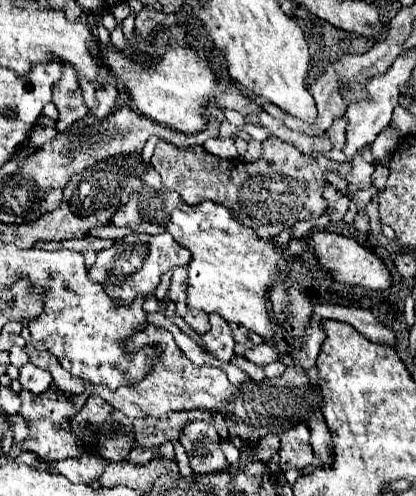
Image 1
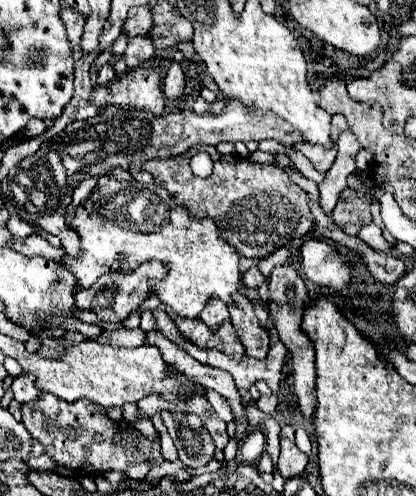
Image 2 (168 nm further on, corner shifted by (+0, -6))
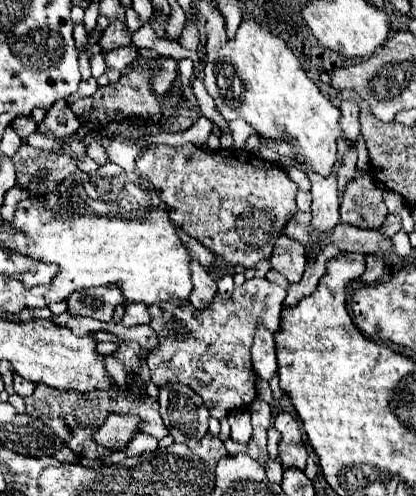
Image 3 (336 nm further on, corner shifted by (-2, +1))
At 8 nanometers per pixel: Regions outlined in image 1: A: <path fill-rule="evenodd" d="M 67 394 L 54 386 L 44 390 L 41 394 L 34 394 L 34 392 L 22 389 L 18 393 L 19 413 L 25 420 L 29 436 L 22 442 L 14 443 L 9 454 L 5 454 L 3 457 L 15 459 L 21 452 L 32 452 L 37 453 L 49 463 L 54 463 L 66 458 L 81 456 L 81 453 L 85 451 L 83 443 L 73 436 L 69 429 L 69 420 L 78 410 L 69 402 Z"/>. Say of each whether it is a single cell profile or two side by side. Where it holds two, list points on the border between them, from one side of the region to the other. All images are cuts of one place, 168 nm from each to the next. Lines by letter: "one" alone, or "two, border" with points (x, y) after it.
A: one

